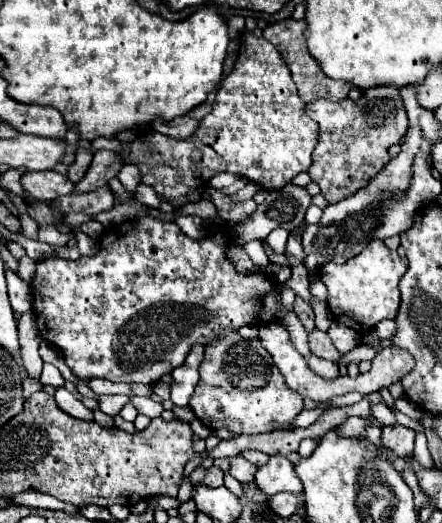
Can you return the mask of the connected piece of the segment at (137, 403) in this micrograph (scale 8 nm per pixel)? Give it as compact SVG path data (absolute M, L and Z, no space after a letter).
M130 397L130 403L142 413L142 415L148 415L150 419L154 417L160 417L160 413L164 411L160 403L156 403L154 399L150 397Z

